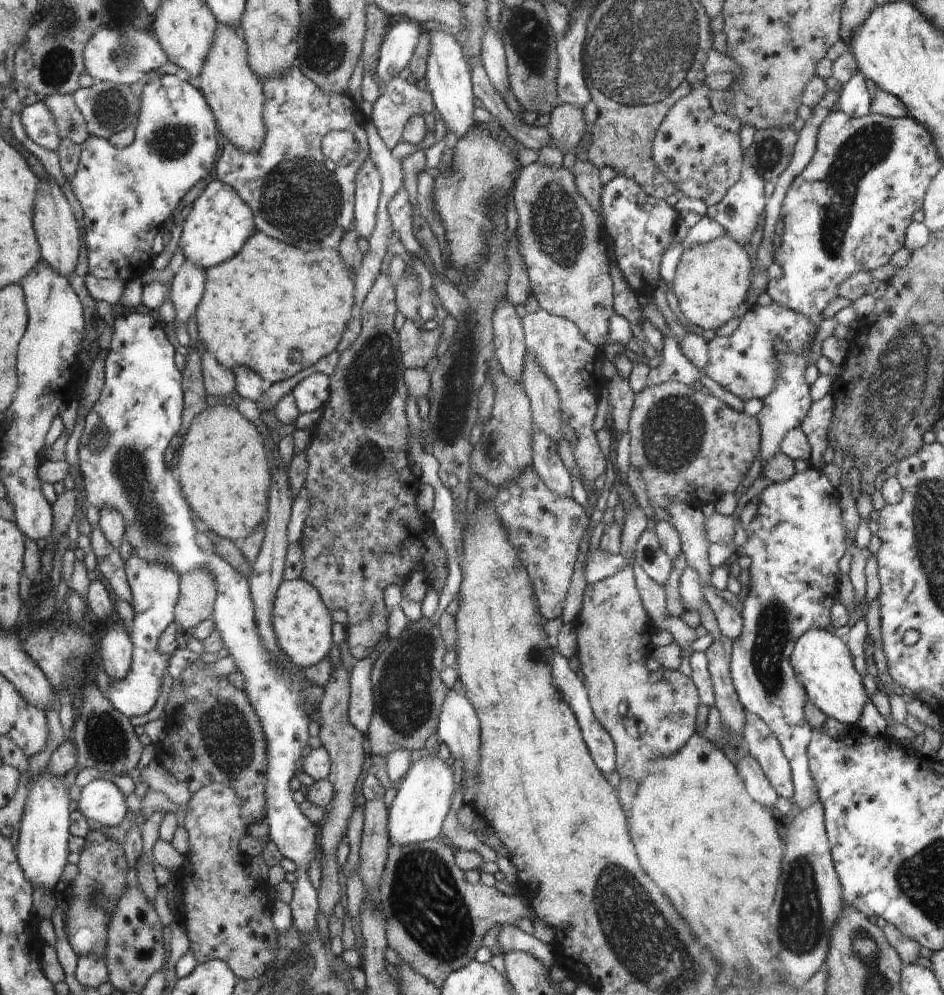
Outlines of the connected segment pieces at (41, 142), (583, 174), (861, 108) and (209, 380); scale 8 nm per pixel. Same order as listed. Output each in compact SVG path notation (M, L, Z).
M39 102L25 107L20 116L30 140L36 142L40 148L56 152L61 138L51 110L43 102Z
M577 159L571 172L574 175L578 192L590 203L592 210L595 210L601 216L601 221L604 221L601 214L603 184L599 178L599 168L596 168L588 160Z
M856 73L841 86L839 110L850 118L860 118L870 113L871 95L866 89L865 79L861 73Z
M205 350L201 356L201 369L203 370L203 383L207 394L212 396L236 396L235 374L232 369L222 366L216 360L212 351Z

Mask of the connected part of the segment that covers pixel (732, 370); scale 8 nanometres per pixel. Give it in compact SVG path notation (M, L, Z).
M772 301L768 306L756 304L740 318L740 324L728 336L715 335L707 341L708 360L704 374L725 391L744 402L758 398L764 400L774 389L779 377L777 341L784 340L790 351L804 353L811 346L817 327L803 314Z

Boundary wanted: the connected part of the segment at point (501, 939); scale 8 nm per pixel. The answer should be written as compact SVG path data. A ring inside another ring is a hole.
M508 923L500 925L496 942L494 951L503 956L506 956L510 951L522 951L535 955L544 966L548 966L548 976L550 976L550 967L554 964L554 949L552 945L547 945L533 935L525 933L519 927Z

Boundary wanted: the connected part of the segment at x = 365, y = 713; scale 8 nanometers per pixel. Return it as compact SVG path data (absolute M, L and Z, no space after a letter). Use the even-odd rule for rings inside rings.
M379 648L372 651L370 658L354 660L352 671L349 672L350 696L347 710L350 722L362 733L366 734L372 713L374 697L371 685L371 668L380 656Z

